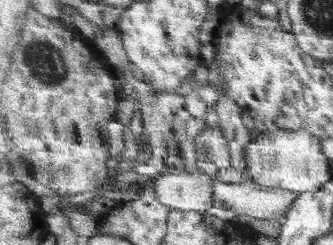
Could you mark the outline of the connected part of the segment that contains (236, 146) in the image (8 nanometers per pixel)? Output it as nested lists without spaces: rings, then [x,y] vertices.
[[[225,95],[216,111],[220,118],[220,127],[227,135],[232,151],[232,163],[237,169],[249,174],[249,160],[247,160],[247,149],[253,141],[251,130],[245,127],[245,119],[243,119],[244,110],[229,95]]]

